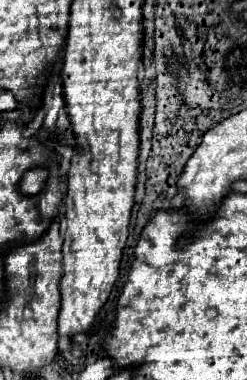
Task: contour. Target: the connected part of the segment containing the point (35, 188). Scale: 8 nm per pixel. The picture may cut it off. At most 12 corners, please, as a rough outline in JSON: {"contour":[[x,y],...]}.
{"contour":[[30,169],[20,181],[20,193],[34,197],[46,187],[48,171]]}

